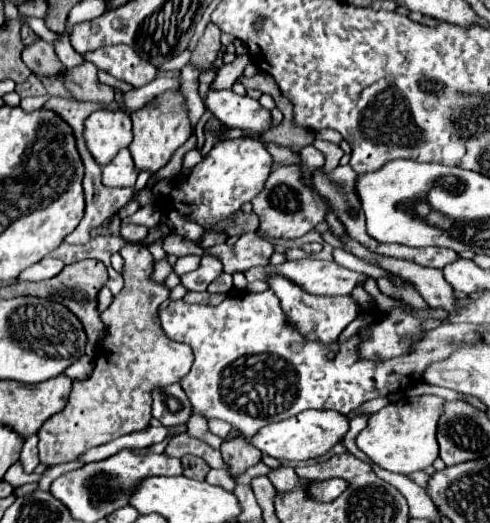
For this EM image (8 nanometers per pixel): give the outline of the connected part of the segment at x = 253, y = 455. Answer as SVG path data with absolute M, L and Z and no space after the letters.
M233 437L223 441L221 453L223 461L227 463L227 471L233 479L261 461L261 453L253 445L249 445L245 437Z

